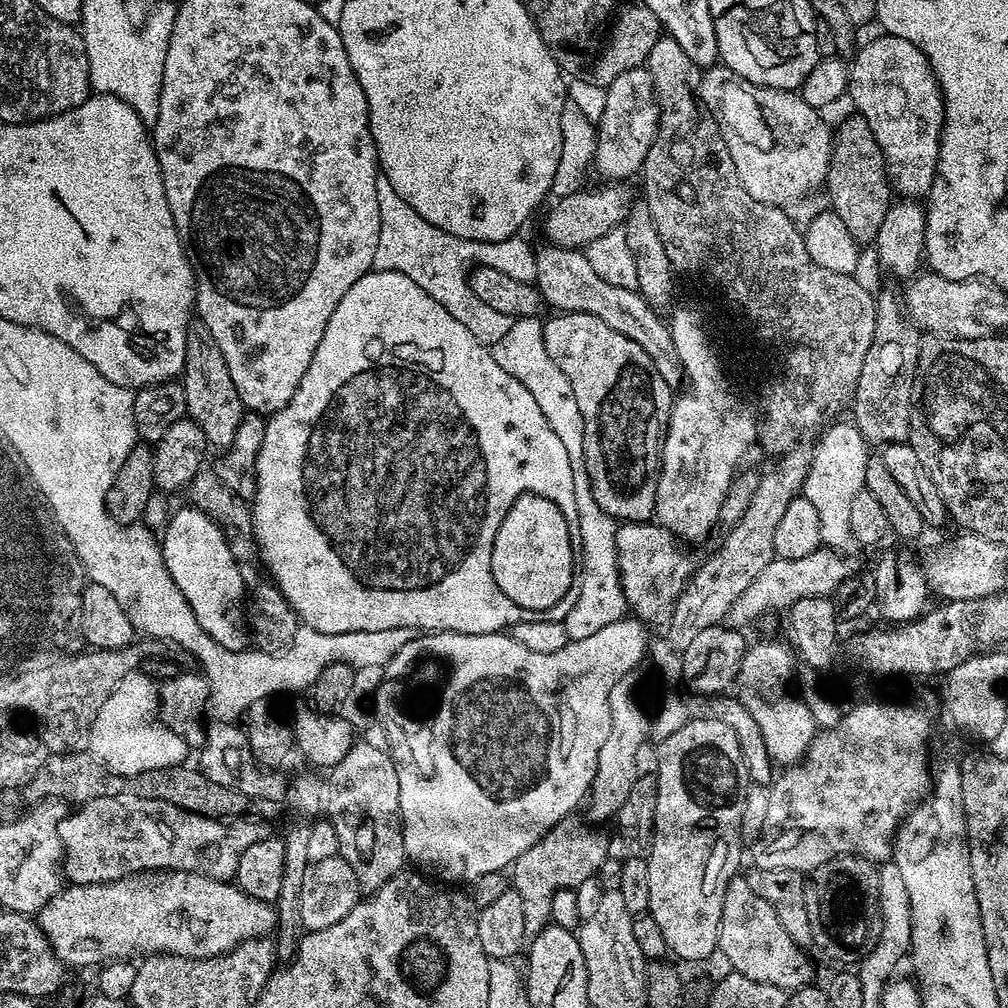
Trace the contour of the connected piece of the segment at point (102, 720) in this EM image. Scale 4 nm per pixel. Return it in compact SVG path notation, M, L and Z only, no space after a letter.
M137 670L131 672L102 702L98 718L90 730L90 752L103 767L115 776L137 776L161 770L172 770L183 765L190 746L181 736L174 734L160 719L160 697L153 679Z

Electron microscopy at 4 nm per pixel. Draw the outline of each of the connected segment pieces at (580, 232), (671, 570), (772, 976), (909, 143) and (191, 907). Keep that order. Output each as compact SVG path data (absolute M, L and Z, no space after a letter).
M620 182L604 184L604 187L596 190L582 188L564 198L557 199L544 222L546 240L551 245L561 248L583 249L588 244L600 238L603 234L619 227L628 216L628 212L634 202L631 192Z
M624 522L616 529L616 545L620 581L631 615L648 626L667 622L694 568L680 549L681 541L658 522Z
M737 874L726 886L726 898L722 898L722 922L718 930L719 955L728 959L728 968L754 982L766 982L785 990L795 990L813 983L812 964L801 945L794 943L790 934L778 922L778 914L754 890L743 875Z
M880 34L877 40L863 44L859 45L858 51L850 60L847 95L852 96L852 104L856 107L853 109L859 116L866 118L866 123L874 134L874 142L878 142L882 150L893 193L905 200L923 201L936 177L942 137L946 132L944 94L940 91L940 83L928 65L928 59L922 54L922 50L918 50L916 44L887 34Z
M171 870L141 872L135 876L127 876L121 880L102 882L101 884L69 883L67 886L61 887L60 893L54 898L50 898L50 902L46 902L46 906L40 908L38 923L42 930L42 934L46 934L46 938L54 950L54 954L69 969L88 968L91 964L103 966L113 960L132 958L132 955L134 955L135 952L144 952L140 954L171 954L174 956L188 956L191 960L205 960L211 956L221 956L230 950L234 950L244 940L258 940L267 937L269 934L275 933L278 927L275 907L273 907L269 901L250 898L250 894L246 894L235 883L227 880L206 878L197 872L173 872Z

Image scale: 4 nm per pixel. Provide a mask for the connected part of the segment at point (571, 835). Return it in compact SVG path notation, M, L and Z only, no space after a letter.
M573 814L562 818L543 836L526 854L518 854L518 858L510 865L511 891L522 898L522 907L526 913L526 934L529 938L552 923L550 902L554 902L554 894L558 890L576 889L586 879L595 877L600 867L610 856L608 836L599 832L587 819Z

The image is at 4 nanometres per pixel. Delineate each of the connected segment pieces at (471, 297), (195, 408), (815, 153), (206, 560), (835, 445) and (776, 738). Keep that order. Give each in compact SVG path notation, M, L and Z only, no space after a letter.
M383 174L377 175L378 186L378 250L374 250L373 269L378 272L397 272L406 274L410 282L422 286L434 302L446 306L450 314L478 338L478 342L491 346L500 341L510 331L513 317L494 310L494 306L486 306L474 294L470 283L470 273L473 268L493 268L502 270L502 274L514 278L518 282L533 283L536 279L535 247L531 247L523 240L523 235L517 234L510 238L502 238L502 242L482 242L481 240L467 240L458 238L422 218L418 210L414 210L402 198L398 198L394 186Z
M199 322L189 323L188 326L182 383L188 416L199 426L202 434L206 434L209 445L216 450L230 447L234 442L234 430L238 430L238 422L242 422L246 409L238 398L238 390L234 390L230 366L226 366L226 358L222 358L222 350L218 350L214 334L210 334L210 330Z
M704 74L700 77L699 94L700 100L704 103L704 107L712 113L716 120L716 125L720 128L722 138L726 142L726 150L730 150L730 158L734 162L734 170L738 170L738 178L742 182L742 186L746 186L746 194L750 194L750 198L754 198L763 204L775 204L777 206L788 206L791 200L796 200L799 196L804 196L807 192L812 192L816 187L823 185L828 179L828 167L830 166L830 158L832 157L832 134L833 129L828 128L828 124L823 120L821 113L808 105L804 101L803 95L797 94L795 91L783 92L777 88L767 88L766 86L758 86L749 80L741 80L739 78L727 78L728 80L715 80L714 77L708 76L712 74Z
M183 506L172 516L172 521L164 528L164 553L162 559L170 578L182 590L198 626L230 651L242 651L250 644L249 625L242 605L246 600L244 576L241 565L237 564L228 545L224 532L214 520L202 510Z
M855 423L832 424L827 425L828 430L824 437L821 438L815 450L812 452L812 461L808 467L808 473L804 479L802 495L818 510L818 526L820 527L820 539L829 549L843 549L844 543L852 540L850 534L850 502L858 495L859 492L865 491L864 483L866 482L866 466L870 459L870 445L864 436L855 426Z
M760 640L753 648L751 645L745 651L740 668L736 671L735 695L758 726L768 757L776 766L799 764L818 731L810 710L793 689L792 692L788 689L788 683L792 684L793 680L793 649L787 643L779 644L776 640Z

